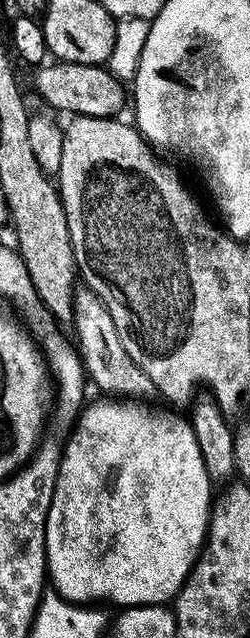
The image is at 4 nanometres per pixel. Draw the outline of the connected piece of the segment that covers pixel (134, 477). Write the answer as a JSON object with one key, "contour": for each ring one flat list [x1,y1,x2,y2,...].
{"contour":[[102,401,106,403,91,402,83,410,76,426,73,428,74,436,64,443,62,464,58,474,58,484,54,500,48,513,46,526,46,566,48,579,59,596,68,603,79,605,106,605,102,603,115,603,118,609,131,607,152,607,166,605,177,600,182,587,194,572,194,566,205,548,210,533,210,513,212,510,212,495,210,489,212,482,208,469,205,468,204,457,201,456,200,445,197,444,196,433,189,418,181,419,178,415,169,415,166,411,153,411,146,407,142,401]]}

